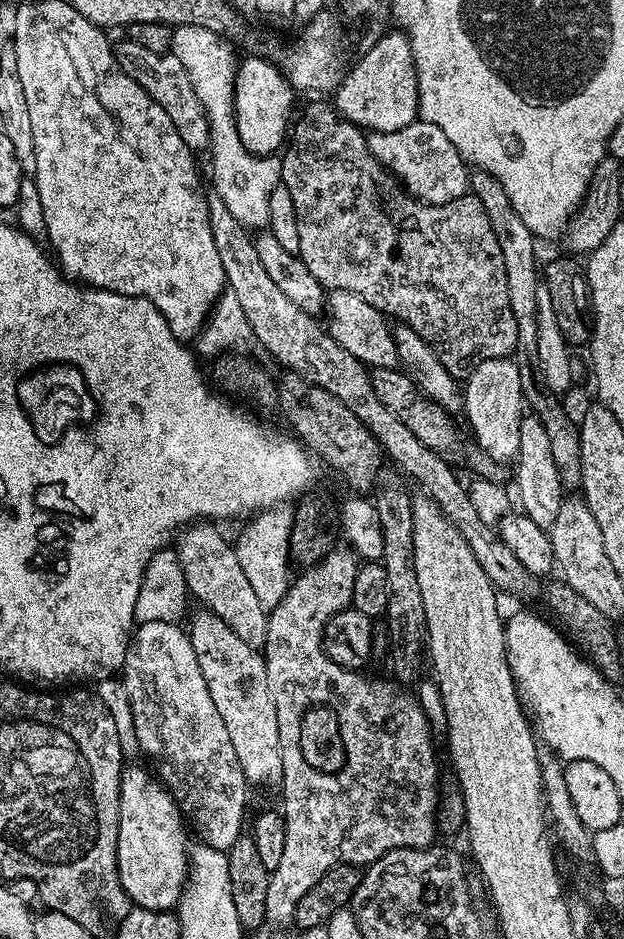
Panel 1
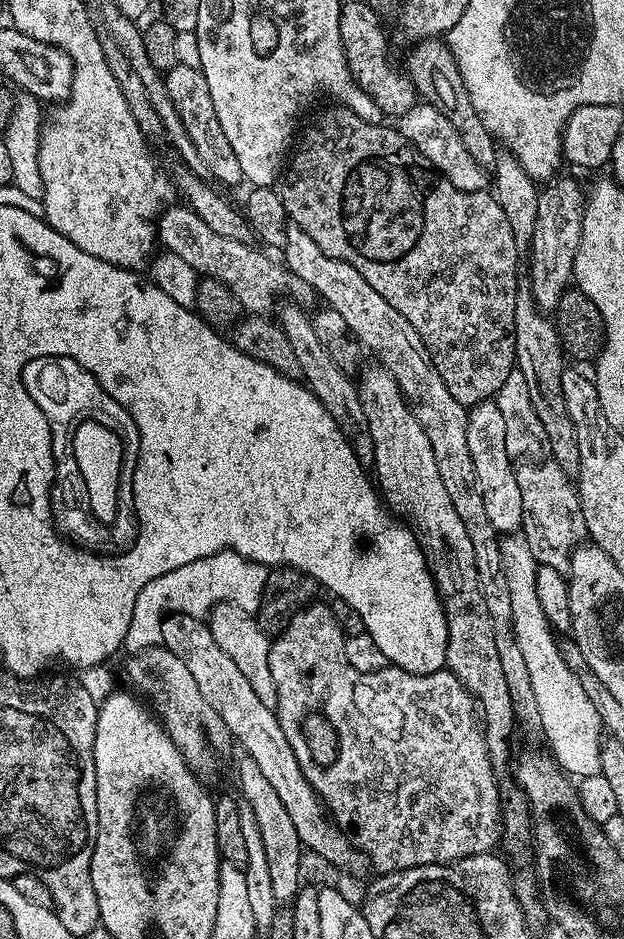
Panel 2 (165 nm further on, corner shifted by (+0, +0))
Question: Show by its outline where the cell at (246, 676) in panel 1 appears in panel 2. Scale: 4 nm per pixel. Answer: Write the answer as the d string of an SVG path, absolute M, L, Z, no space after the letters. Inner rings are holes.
M247 758L241 761L239 795L243 803L248 804L250 810L254 810L254 818L258 821L258 831L262 834L262 847L266 850L274 898L278 902L295 901L302 887L300 881L302 845L298 838L298 830L294 830L294 822L290 822L290 814L286 814L286 806L282 806L282 798L278 798L274 786L270 786L270 781L262 774L262 770L258 770L258 762Z

